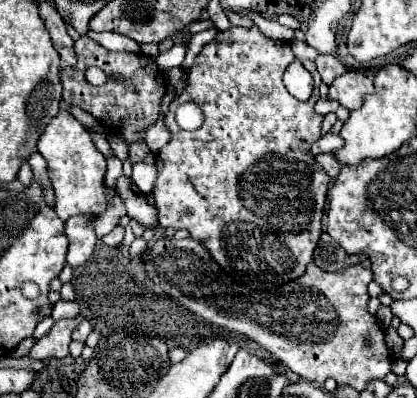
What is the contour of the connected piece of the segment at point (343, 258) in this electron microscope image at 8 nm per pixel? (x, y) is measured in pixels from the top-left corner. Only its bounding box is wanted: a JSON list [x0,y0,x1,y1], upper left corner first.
[314,233,366,271]

